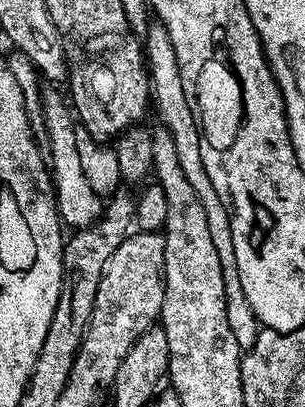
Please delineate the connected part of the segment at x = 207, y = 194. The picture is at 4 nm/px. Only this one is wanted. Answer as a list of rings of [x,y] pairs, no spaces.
[[[161,22],[152,23],[145,33],[145,58],[149,63],[149,75],[153,81],[154,101],[157,104],[159,102],[159,108],[163,111],[162,127],[173,138],[177,146],[177,159],[181,161],[181,170],[185,170],[185,178],[191,180],[193,190],[197,190],[197,198],[201,198],[201,206],[205,206],[205,218],[209,222],[209,238],[213,238],[213,246],[217,246],[217,258],[221,258],[221,270],[225,278],[229,330],[233,330],[233,338],[237,338],[240,349],[252,348],[259,337],[261,325],[253,314],[253,306],[249,306],[249,298],[245,298],[245,290],[241,290],[241,278],[237,274],[237,258],[233,254],[231,213],[217,194],[217,190],[213,190],[209,174],[205,174],[205,162],[201,162],[199,124],[193,118],[193,110],[189,110],[189,102],[185,98],[185,86],[181,86],[181,70],[177,66],[177,50],[173,50],[173,38],[169,38],[169,30]]]

